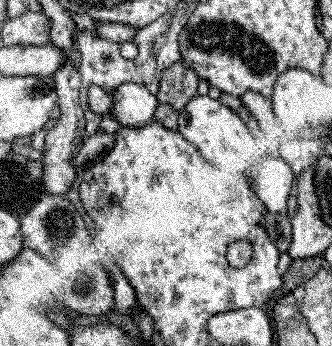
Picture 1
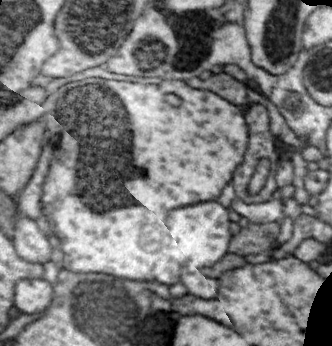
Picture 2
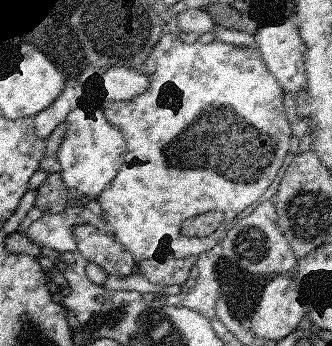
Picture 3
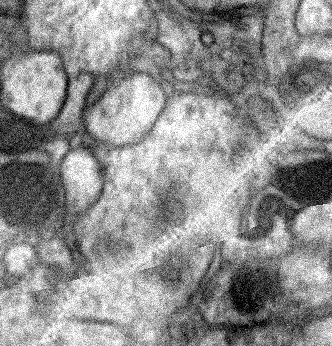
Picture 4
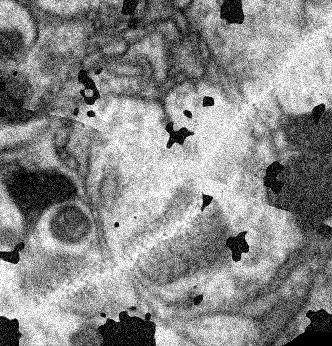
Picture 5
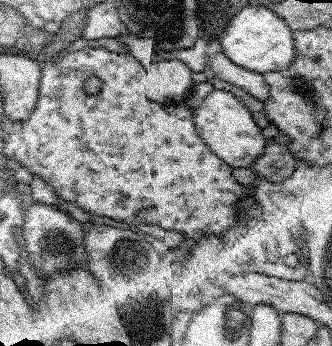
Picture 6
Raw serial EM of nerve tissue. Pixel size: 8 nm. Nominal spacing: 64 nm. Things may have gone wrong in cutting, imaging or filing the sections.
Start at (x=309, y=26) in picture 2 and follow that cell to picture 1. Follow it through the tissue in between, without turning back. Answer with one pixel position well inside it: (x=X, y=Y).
(x=9, y=61)

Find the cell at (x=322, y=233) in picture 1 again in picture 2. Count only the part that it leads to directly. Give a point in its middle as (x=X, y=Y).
(x=31, y=245)

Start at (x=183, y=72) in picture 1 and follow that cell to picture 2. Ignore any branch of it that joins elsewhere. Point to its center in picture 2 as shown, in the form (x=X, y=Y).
(x=255, y=238)

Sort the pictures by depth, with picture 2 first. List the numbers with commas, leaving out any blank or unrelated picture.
2, 5, 3, 4, 6, 1

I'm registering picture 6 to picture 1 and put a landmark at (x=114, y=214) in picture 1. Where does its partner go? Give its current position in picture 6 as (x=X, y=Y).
(x=139, y=200)

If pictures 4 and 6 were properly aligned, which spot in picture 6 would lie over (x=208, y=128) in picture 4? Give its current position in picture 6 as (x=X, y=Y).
(x=209, y=210)

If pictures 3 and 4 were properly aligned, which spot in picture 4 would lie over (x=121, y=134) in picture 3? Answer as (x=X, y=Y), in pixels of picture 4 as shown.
(x=125, y=144)

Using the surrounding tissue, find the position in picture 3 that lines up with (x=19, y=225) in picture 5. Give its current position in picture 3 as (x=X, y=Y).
(x=276, y=287)

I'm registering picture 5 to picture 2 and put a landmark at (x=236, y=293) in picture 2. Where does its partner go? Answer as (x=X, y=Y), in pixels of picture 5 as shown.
(x=244, y=53)

